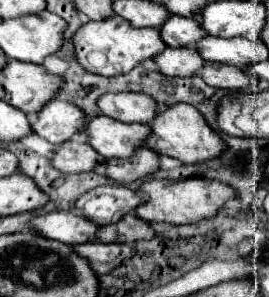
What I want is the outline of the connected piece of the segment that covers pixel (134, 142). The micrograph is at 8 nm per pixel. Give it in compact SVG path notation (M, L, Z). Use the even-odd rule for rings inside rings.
M101 114L87 122L81 138L105 158L131 158L149 134L149 124L125 124Z

